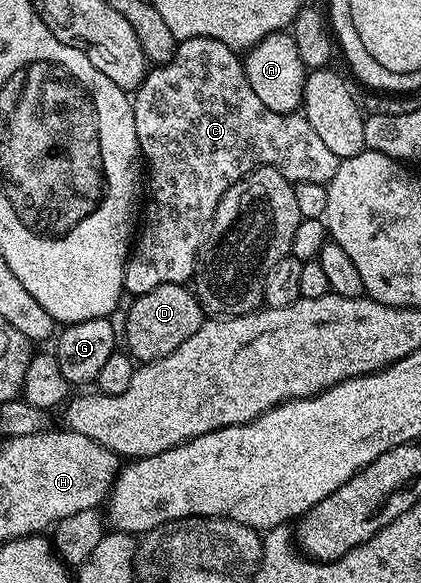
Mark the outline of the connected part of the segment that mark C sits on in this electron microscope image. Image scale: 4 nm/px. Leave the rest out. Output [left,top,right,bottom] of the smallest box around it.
[123,38,341,297]

